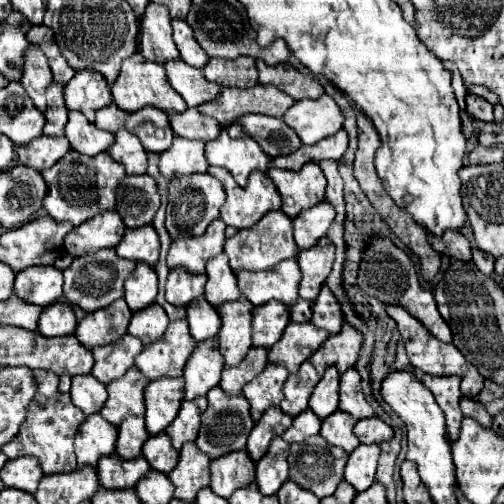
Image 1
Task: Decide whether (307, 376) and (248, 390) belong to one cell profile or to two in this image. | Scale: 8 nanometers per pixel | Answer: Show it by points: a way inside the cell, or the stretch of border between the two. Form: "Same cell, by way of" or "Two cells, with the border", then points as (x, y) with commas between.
Two cells, with the border (280, 405), (280, 402), (282, 402), (282, 400), (284, 399), (283, 387), (286, 383), (286, 380), (288, 379), (289, 374)

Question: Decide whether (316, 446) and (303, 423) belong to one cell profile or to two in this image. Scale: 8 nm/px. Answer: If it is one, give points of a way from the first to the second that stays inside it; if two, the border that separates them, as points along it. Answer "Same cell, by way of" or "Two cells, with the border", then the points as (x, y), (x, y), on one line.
Two cells, with the border (291, 445), (293, 443), (303, 442), (304, 440), (307, 440), (309, 437), (315, 436), (316, 434), (320, 433)

